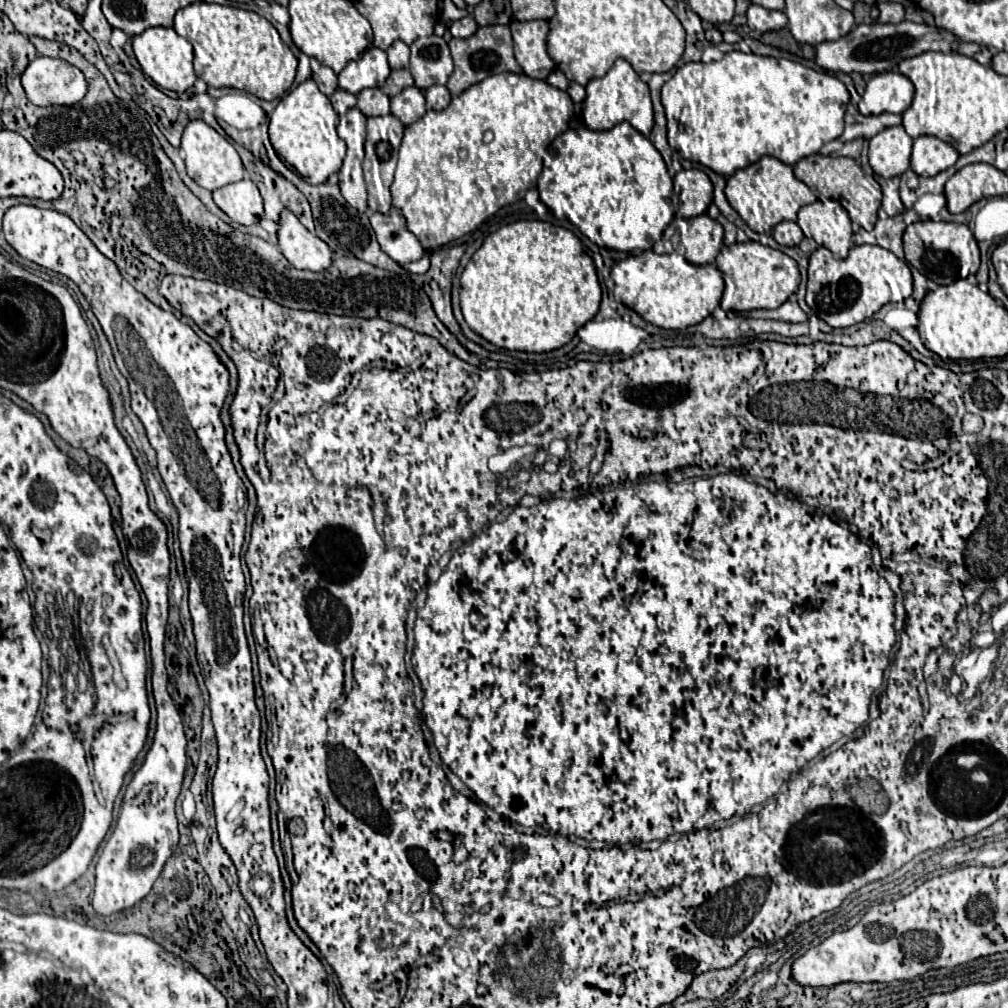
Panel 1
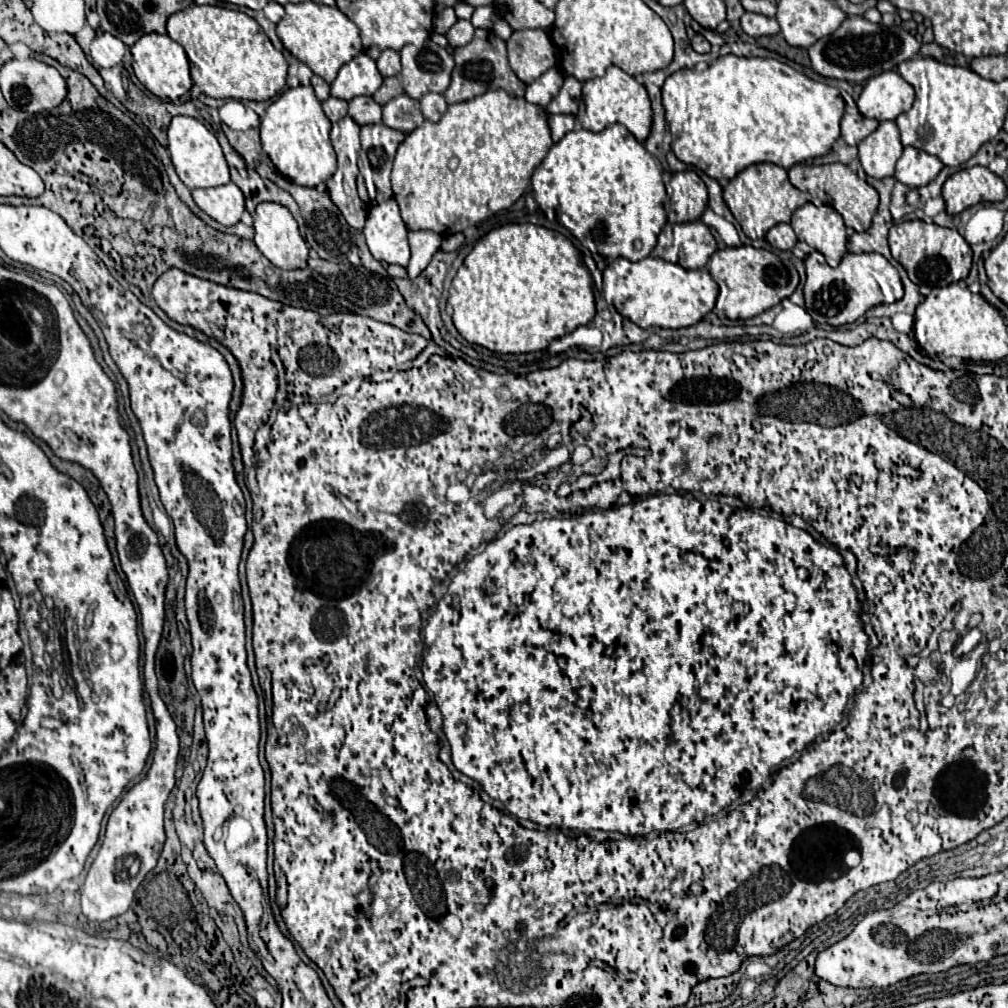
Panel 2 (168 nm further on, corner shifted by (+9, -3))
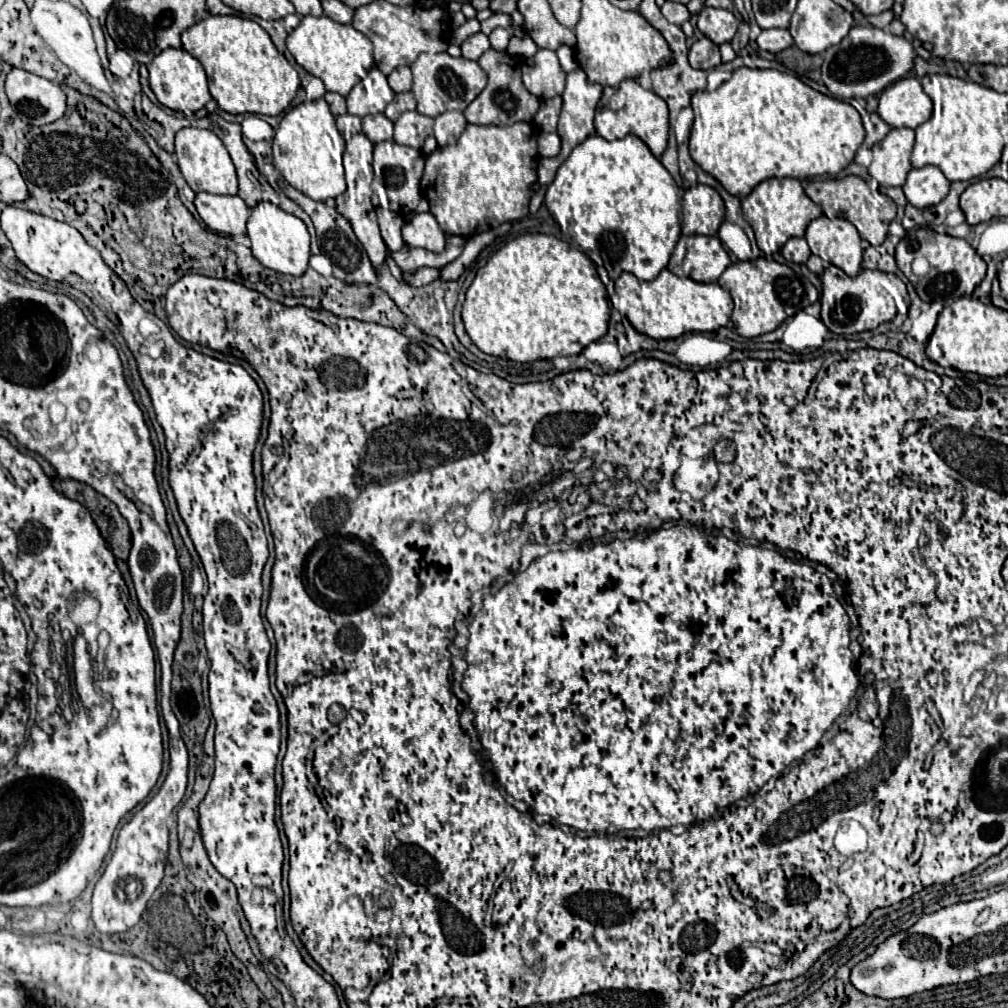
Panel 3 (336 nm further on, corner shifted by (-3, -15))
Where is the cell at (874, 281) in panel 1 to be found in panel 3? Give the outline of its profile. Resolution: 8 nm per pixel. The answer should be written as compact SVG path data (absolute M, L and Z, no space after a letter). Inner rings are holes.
M829 266L821 274L821 282L823 282L821 320L831 332L843 336L857 334L857 332L873 330L883 322L891 322L897 313L907 313L905 305L907 301L903 295L907 293L907 287L894 274L869 269L861 270L855 278L841 276L841 274L843 272L837 266Z

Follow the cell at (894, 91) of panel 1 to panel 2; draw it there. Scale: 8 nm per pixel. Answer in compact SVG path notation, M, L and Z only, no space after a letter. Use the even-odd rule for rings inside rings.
M889 70L879 76L873 76L863 86L863 92L857 100L857 108L863 116L875 120L895 120L899 112L911 108L915 92L897 72Z

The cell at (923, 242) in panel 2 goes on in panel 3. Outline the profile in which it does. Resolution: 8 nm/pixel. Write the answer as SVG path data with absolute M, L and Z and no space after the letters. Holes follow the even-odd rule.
M917 228L911 234L907 234L897 244L895 260L899 270L907 276L919 298L925 302L935 302L935 300L951 302L959 296L969 296L975 290L975 286L979 286L979 282L985 278L985 270L987 270L983 258L965 240L953 238L949 234L937 234L931 228ZM915 256L927 258L929 272L925 276L915 276L911 272L911 262L915 260Z

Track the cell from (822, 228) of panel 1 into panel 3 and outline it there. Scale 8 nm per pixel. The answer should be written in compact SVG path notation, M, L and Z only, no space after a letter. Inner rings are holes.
M819 216L807 226L805 240L815 256L835 264L851 278L859 274L863 248L859 232L849 220Z

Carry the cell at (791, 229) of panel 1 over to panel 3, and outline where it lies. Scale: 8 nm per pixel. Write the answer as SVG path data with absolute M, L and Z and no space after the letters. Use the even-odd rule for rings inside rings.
M791 238L785 246L783 246L783 256L789 262L797 262L797 264L805 264L807 258L811 256L811 250L807 246L805 238Z

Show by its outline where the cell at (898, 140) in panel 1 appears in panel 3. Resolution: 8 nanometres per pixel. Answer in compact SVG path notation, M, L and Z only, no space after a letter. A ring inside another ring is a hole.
M893 128L883 140L873 144L873 162L869 176L881 186L903 186L907 172L911 170L911 150L915 144L915 130Z

